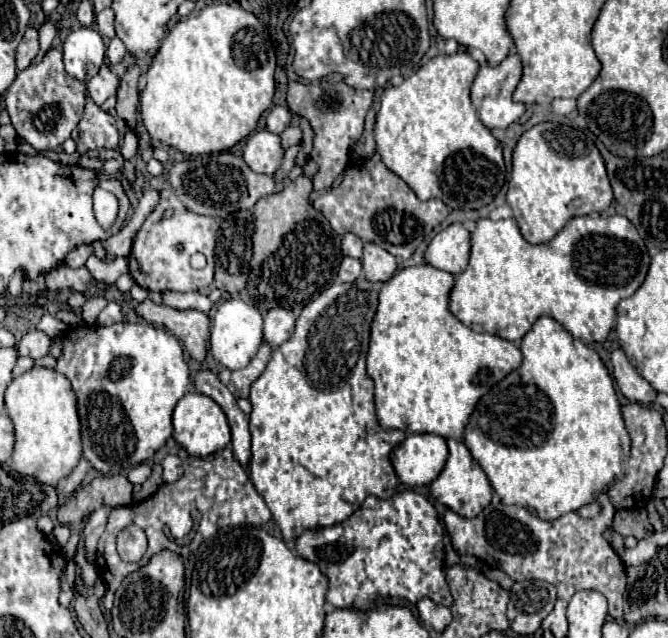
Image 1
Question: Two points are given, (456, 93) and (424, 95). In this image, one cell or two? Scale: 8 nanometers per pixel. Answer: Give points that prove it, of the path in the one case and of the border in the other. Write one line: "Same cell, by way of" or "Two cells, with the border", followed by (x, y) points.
Same cell, by way of (439, 92)

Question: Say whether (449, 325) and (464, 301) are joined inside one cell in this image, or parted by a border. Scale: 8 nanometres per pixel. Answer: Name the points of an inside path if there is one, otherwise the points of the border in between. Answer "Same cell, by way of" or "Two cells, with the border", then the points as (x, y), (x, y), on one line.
Two cells, with the border (455, 276), (455, 285), (453, 290), (451, 290), (449, 298), (449, 310), (467, 328), (471, 328), (475, 332), (488, 332), (505, 340)

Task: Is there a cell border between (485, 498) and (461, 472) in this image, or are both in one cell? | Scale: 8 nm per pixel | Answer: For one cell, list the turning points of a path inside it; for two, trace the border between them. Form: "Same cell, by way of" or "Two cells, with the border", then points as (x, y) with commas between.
Same cell, by way of (486, 492), (467, 494)

